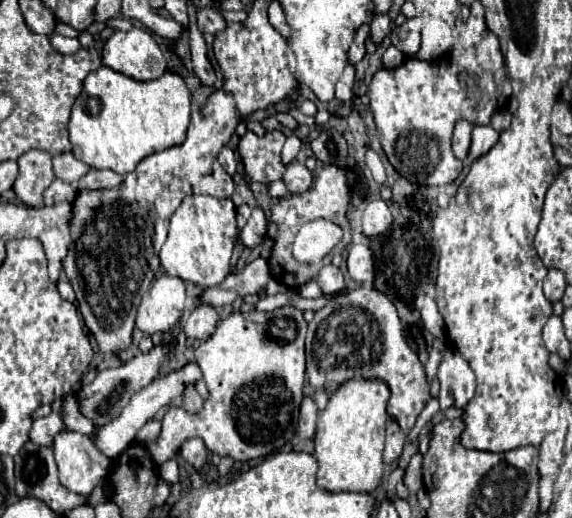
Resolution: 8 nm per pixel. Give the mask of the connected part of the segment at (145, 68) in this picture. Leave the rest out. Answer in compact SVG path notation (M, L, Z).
M133 27L129 33L115 31L109 37L109 41L103 47L103 65L107 65L113 71L119 71L135 81L153 81L167 71L165 55L161 51L159 43L155 41L153 33L147 29L139 29L139 27Z

